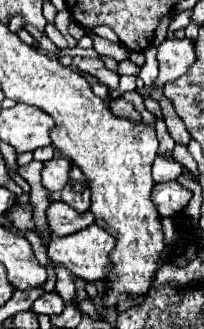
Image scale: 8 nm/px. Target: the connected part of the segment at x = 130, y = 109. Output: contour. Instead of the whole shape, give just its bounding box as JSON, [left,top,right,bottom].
[108,97,142,121]

